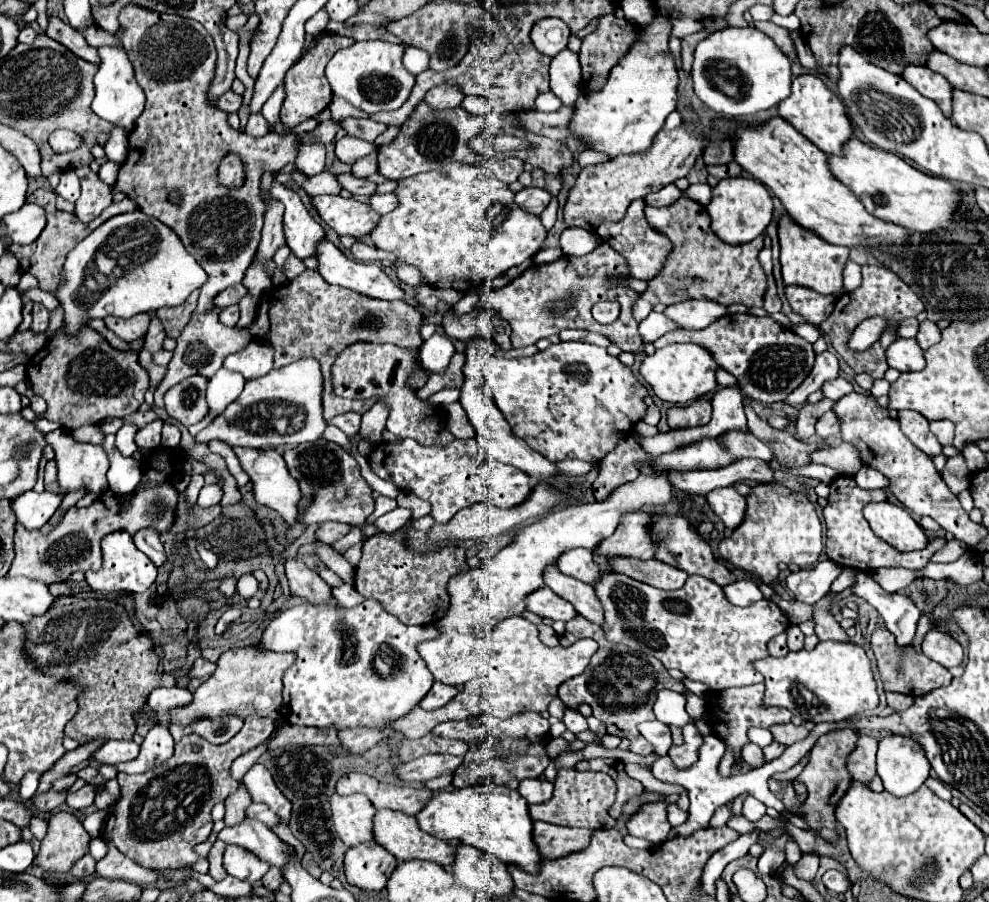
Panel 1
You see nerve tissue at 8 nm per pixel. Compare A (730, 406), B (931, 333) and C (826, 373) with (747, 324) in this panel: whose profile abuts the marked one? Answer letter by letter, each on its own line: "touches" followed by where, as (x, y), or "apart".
A: touches (741, 392)
B: apart
C: touches (802, 380)

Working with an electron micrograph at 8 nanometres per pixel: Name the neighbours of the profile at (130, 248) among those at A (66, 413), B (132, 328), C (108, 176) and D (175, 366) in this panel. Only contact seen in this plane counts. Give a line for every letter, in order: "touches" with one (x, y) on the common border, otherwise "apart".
A: touches (72, 332)
B: touches (126, 317)
C: apart
D: touches (180, 241)

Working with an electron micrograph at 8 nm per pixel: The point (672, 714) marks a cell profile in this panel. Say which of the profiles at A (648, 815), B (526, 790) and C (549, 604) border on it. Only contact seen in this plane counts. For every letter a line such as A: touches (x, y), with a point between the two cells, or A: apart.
A: apart
B: apart
C: apart

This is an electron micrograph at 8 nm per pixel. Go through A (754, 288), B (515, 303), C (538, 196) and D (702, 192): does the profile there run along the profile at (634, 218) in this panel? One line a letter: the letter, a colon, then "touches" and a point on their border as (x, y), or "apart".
A: touches (658, 233)
B: touches (615, 249)
C: apart
D: apart

